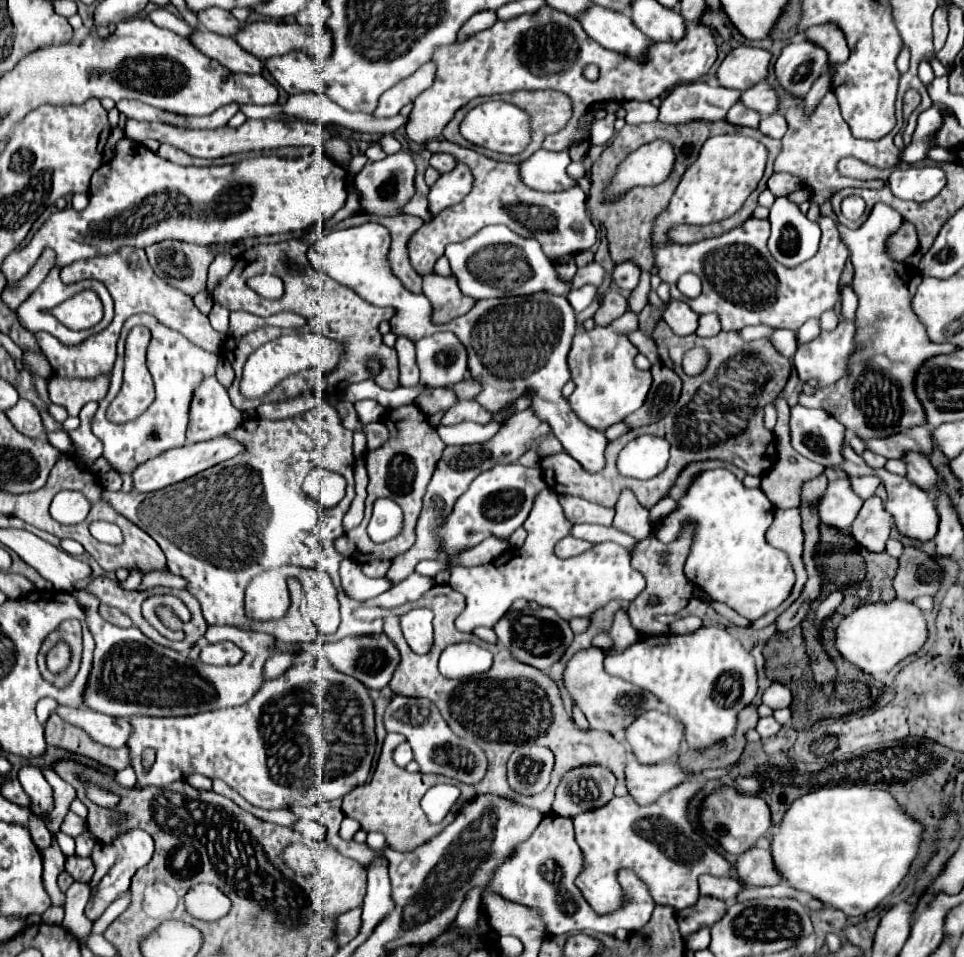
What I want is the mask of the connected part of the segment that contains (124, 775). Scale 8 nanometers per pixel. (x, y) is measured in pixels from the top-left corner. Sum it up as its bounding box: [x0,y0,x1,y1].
[114,767,136,787]

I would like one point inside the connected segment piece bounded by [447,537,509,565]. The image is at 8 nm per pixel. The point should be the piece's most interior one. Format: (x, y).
(487, 550)

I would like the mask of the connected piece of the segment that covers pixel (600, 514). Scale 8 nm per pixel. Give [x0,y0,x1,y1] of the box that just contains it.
[559,495,613,527]

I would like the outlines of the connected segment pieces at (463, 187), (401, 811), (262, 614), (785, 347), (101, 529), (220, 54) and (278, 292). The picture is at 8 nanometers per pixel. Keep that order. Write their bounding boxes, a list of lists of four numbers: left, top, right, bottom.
[[429,161,473,215],[343,733,453,851],[244,567,291,621],[771,329,797,359],[89,522,123,544],[189,31,263,75],[247,273,284,299]]

